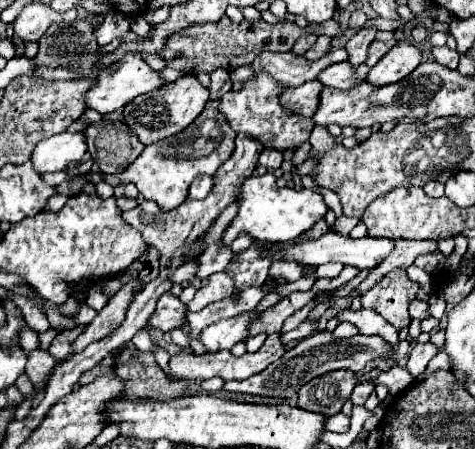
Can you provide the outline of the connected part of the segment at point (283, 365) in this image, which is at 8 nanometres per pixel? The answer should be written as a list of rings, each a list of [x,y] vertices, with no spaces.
[[[318,331],[312,337],[300,341],[294,349],[290,349],[282,359],[278,359],[278,363],[272,363],[270,367],[266,367],[262,373],[252,375],[248,379],[242,381],[226,381],[224,389],[226,391],[234,391],[234,393],[248,393],[248,395],[260,395],[260,397],[276,397],[276,399],[290,399],[292,395],[298,393],[298,389],[302,385],[306,385],[310,379],[320,377],[324,373],[330,371],[338,371],[338,369],[348,369],[352,373],[358,373],[364,369],[364,365],[372,359],[380,359],[382,353],[392,353],[390,359],[402,359],[406,357],[406,353],[410,351],[410,343],[408,341],[400,341],[398,347],[392,347],[390,343],[386,343],[382,337],[378,335],[356,335],[350,339],[336,339],[330,331]]]

